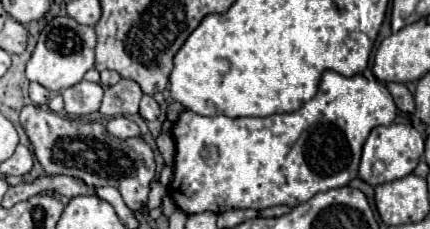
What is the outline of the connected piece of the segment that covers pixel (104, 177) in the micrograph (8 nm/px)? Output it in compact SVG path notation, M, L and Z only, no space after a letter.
M27 105L21 111L21 125L33 145L33 153L47 175L69 175L83 179L93 187L115 187L123 201L133 211L147 205L147 195L155 179L153 149L141 139L117 139L107 133L103 123L77 123L37 105Z

